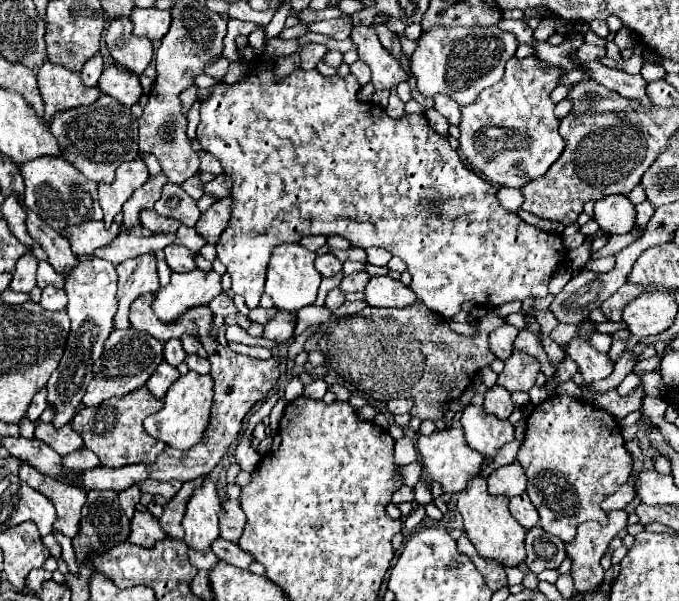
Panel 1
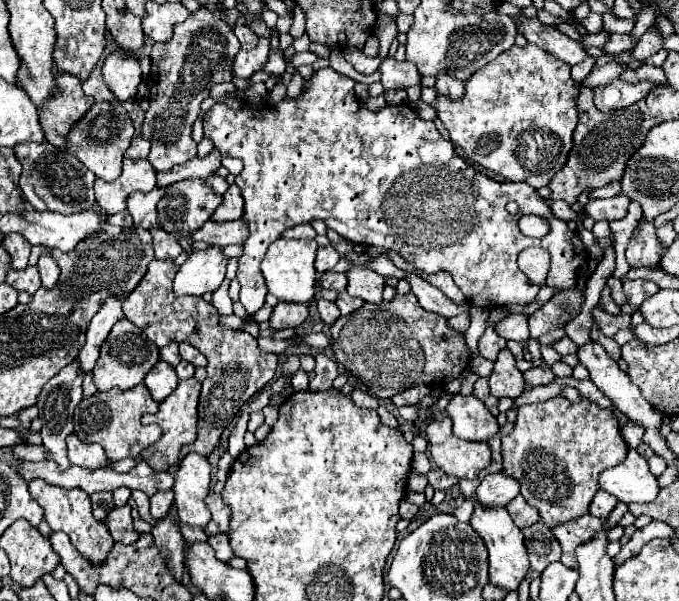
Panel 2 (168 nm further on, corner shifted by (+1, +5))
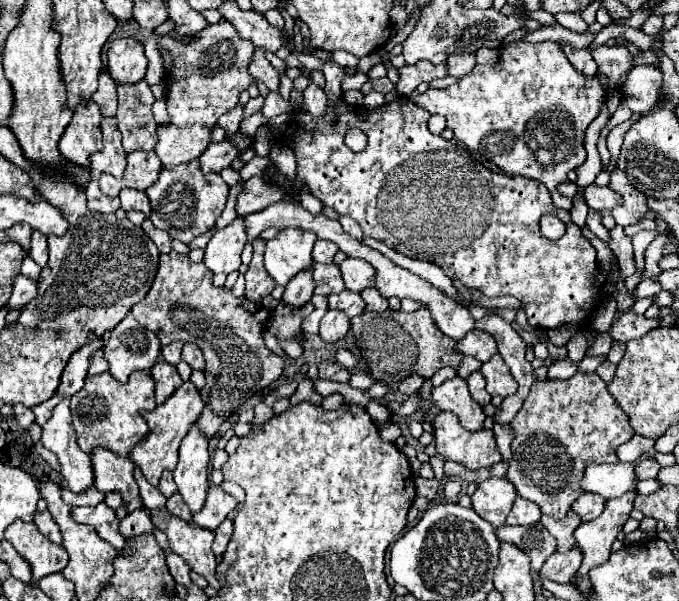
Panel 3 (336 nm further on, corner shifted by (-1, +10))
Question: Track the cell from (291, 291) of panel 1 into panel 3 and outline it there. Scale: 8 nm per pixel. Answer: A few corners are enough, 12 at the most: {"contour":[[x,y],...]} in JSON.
{"contour":[[282,230],[268,240],[264,268],[286,286],[312,268],[318,238]]}

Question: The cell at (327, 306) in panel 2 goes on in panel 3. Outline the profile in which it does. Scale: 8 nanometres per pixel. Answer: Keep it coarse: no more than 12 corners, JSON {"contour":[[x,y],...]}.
{"contour":[[328,310],[320,320],[320,336],[338,342],[350,330],[344,312]]}

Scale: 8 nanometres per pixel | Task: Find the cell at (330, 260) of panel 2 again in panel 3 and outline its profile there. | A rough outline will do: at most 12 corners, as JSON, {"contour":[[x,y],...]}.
{"contour":[[316,240],[314,262],[332,264],[338,248],[330,240]]}

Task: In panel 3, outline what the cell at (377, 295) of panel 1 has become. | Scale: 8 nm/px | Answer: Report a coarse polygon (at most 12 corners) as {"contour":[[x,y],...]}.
{"contour":[[358,258],[340,264],[350,292],[364,292],[376,280],[374,268]]}

